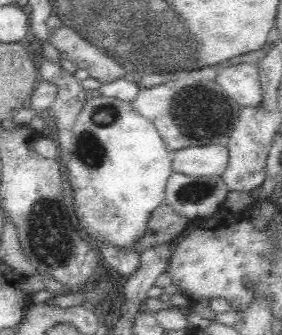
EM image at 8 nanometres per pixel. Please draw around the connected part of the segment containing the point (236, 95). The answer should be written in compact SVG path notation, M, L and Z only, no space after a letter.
M239 63L226 67L216 75L217 84L225 94L239 106L257 106L261 100L261 81L259 67L252 63Z

